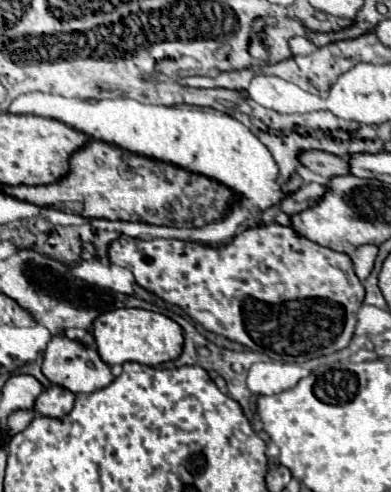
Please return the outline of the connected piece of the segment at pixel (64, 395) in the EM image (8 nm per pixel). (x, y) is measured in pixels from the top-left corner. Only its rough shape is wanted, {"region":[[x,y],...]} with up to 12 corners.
{"region":[[53,385],[35,401],[47,417],[63,417],[73,409],[75,395]]}

